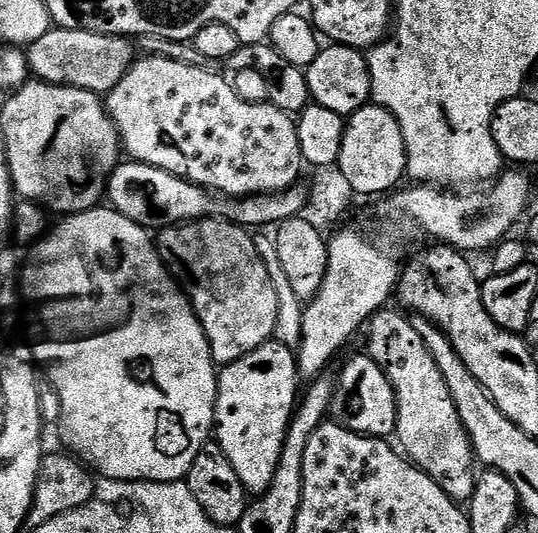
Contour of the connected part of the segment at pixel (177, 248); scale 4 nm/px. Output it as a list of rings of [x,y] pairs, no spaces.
[[[204,217],[201,221],[172,225],[160,233],[163,234],[157,237],[159,257],[199,316],[216,366],[233,363],[274,338],[277,327],[277,291],[273,287],[273,279],[269,279],[269,271],[265,271],[265,263],[255,246],[255,237],[247,234],[250,232],[244,226],[234,225],[232,221],[218,217]]]

